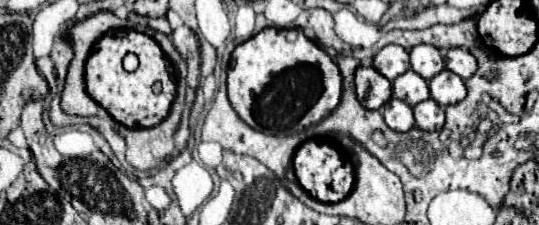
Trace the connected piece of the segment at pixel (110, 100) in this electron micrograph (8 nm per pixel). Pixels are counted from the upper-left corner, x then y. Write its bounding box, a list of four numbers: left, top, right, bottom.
[85,29,175,127]

